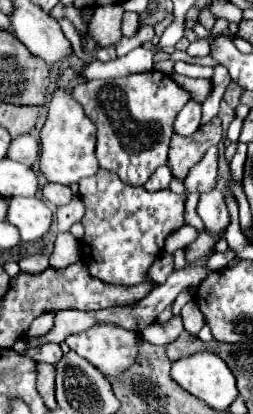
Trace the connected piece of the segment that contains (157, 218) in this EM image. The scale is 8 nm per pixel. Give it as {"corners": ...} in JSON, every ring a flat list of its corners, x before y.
{"corners":[[98,170,96,176,80,180,80,198,86,206,86,214,82,218,86,228,82,238,82,258,88,262,90,274,102,282,122,286,152,282,148,278,148,270,162,252,166,236,184,224,186,194,182,196,172,190,148,192,142,186,124,184,108,170]]}

